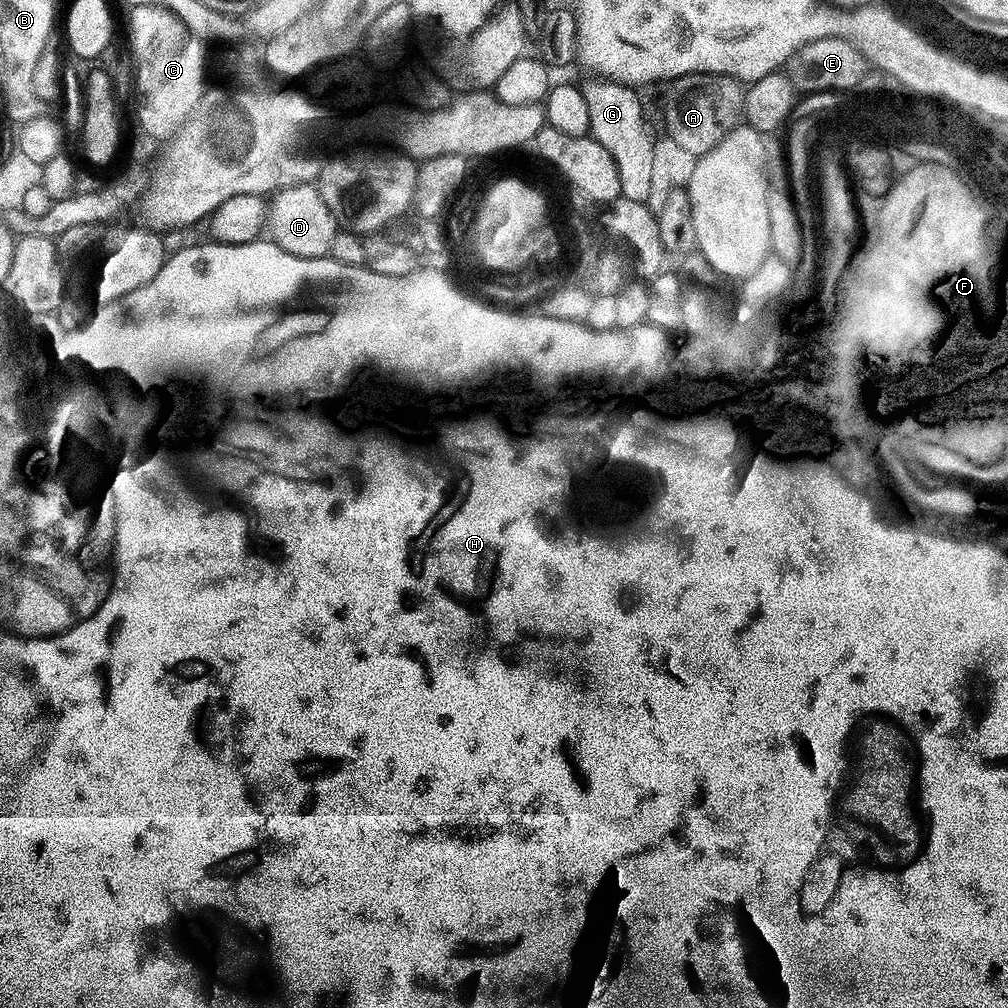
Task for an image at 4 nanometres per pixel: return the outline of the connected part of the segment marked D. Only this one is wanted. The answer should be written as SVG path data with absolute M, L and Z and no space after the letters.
M315 183L283 188L271 197L266 232L272 243L282 250L302 258L328 256L330 242L334 242L334 234L337 231L334 214L330 214L330 206L322 202L322 194Z

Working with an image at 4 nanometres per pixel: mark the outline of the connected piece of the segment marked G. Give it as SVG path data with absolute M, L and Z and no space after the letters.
M588 78L582 84L582 91L590 118L590 134L598 142L602 142L606 150L610 150L610 158L614 158L614 166L618 166L618 182L622 182L620 195L631 200L645 201L650 194L657 137L648 129L644 108L640 105L639 94L636 93L639 91L603 78Z

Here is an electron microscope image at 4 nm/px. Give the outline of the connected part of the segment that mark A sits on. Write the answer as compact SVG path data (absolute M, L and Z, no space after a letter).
M703 72L693 76L680 76L667 85L668 93L664 96L664 128L666 136L682 146L683 150L688 150L690 154L697 158L705 156L726 134L730 134L733 128L741 123L744 114L744 90L745 85L741 81L729 76L719 76Z

